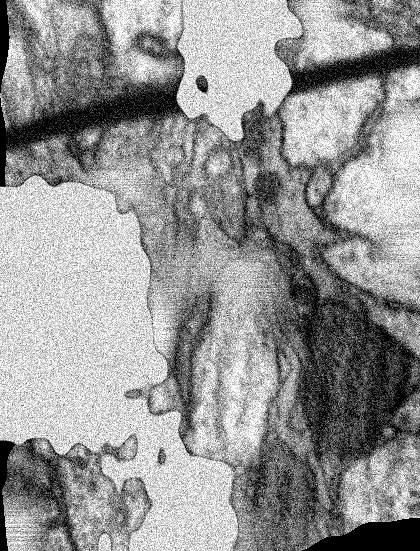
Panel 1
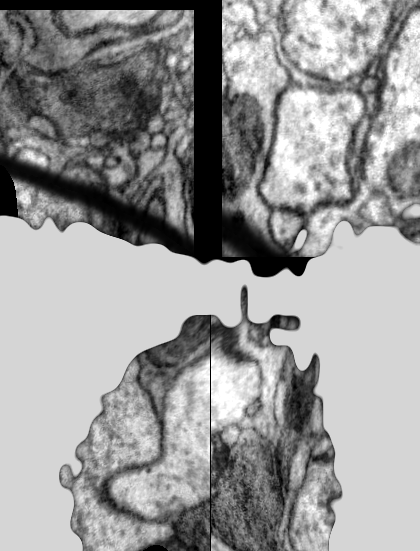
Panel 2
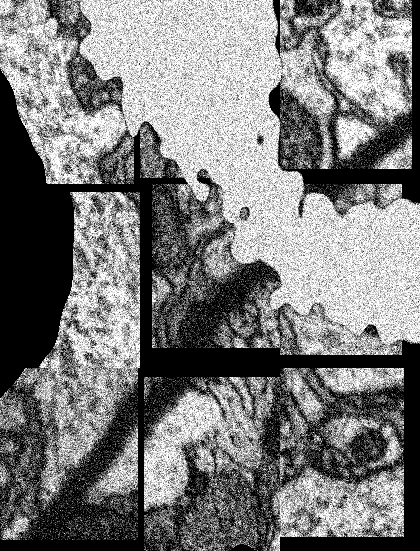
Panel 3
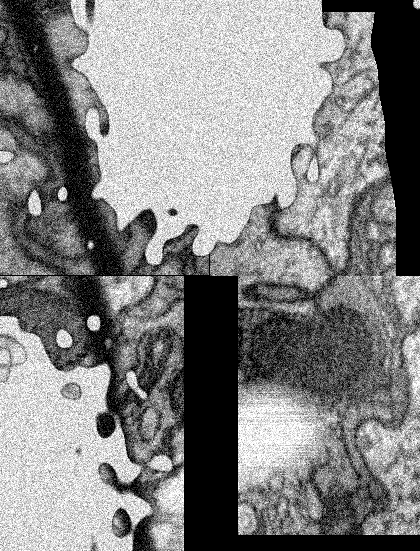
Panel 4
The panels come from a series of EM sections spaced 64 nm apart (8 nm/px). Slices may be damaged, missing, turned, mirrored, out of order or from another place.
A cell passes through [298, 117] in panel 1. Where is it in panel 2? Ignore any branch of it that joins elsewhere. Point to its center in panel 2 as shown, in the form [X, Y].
[308, 165]

